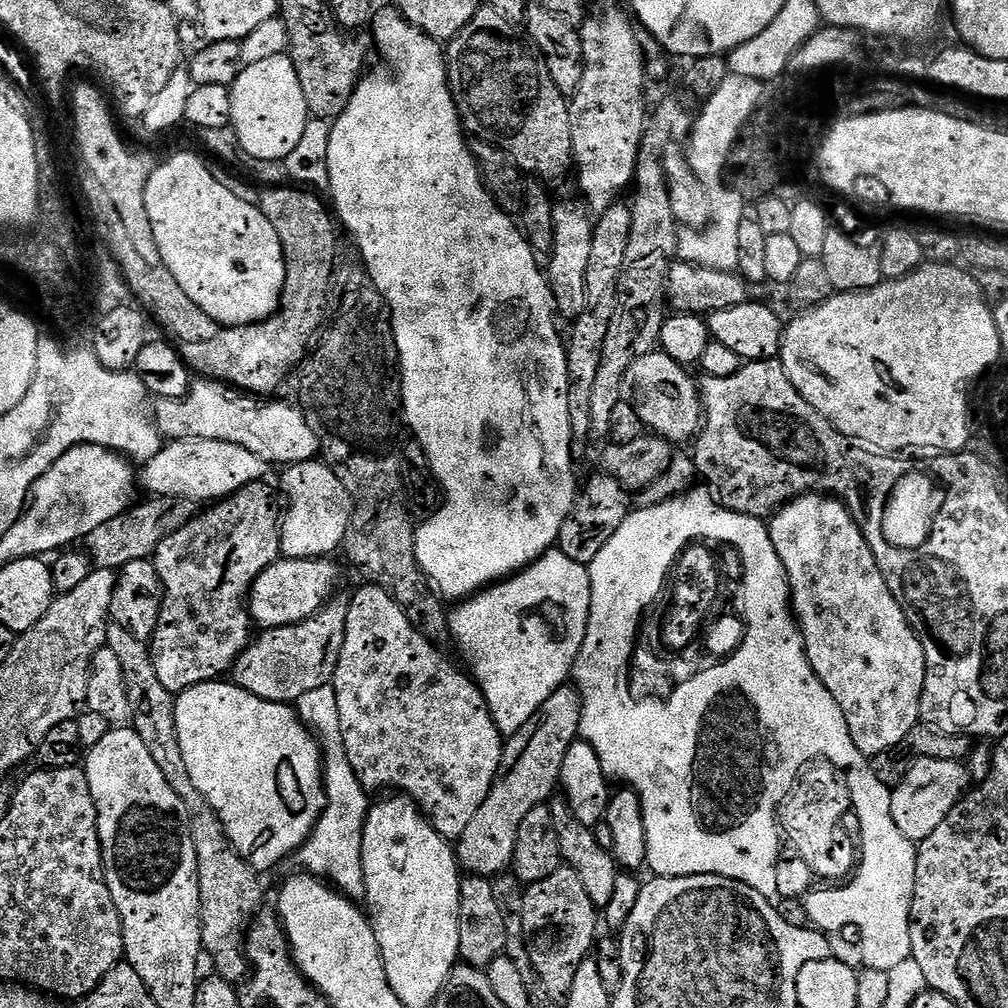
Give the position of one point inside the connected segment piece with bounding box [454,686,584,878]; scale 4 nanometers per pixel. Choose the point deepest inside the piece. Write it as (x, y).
(531, 763)

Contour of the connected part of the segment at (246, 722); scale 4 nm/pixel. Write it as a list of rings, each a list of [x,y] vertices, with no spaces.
[[[211,680],[179,693],[175,697],[178,742],[182,746],[182,758],[186,762],[186,770],[190,774],[191,780],[194,781],[194,786],[198,786],[198,794],[202,794],[202,798],[206,798],[206,802],[214,810],[214,814],[218,814],[234,850],[252,868],[255,868],[257,873],[265,874],[264,872],[270,871],[275,864],[282,863],[287,856],[289,859],[306,843],[312,831],[315,830],[320,816],[324,813],[324,758],[319,739],[300,719],[293,705],[263,700],[255,696],[253,692],[242,690],[235,682],[224,683],[220,680]]]

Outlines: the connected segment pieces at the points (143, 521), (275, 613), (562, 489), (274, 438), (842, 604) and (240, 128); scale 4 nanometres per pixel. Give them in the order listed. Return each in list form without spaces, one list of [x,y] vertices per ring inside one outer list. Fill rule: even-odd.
[[[152,496],[144,499],[148,500],[142,501],[141,504],[140,501],[133,503],[131,508],[118,514],[118,518],[102,522],[98,530],[94,530],[86,537],[86,551],[96,568],[116,572],[130,562],[152,560],[158,546],[162,546],[162,542],[166,542],[170,534],[182,530],[182,526],[192,521],[194,504],[191,500],[179,500],[169,496]]]
[[[276,560],[252,583],[248,591],[248,615],[253,625],[261,629],[290,628],[293,624],[308,620],[320,611],[333,595],[338,582],[338,568],[332,560]]]
[[[396,6],[384,8],[381,12],[379,9],[371,18],[371,30],[385,62],[392,67],[396,76],[365,75],[354,90],[346,110],[342,110],[342,114],[331,125],[328,192],[336,203],[334,212],[339,223],[343,227],[345,224],[349,234],[356,239],[360,256],[364,259],[363,267],[388,303],[400,355],[402,420],[407,431],[409,428],[416,435],[413,436],[415,443],[422,446],[443,496],[436,515],[423,521],[416,529],[416,561],[445,601],[459,602],[499,581],[507,580],[543,556],[559,541],[562,526],[576,507],[578,480],[576,484],[576,472],[572,469],[574,457],[566,374],[568,354],[565,341],[562,336],[560,340],[560,332],[556,329],[558,313],[552,303],[552,287],[548,285],[542,264],[536,261],[539,260],[538,253],[528,245],[521,225],[496,204],[472,156],[470,140],[452,96],[452,85],[448,82],[448,61],[441,41],[421,32]]]
[[[200,378],[189,387],[188,393],[180,400],[157,399],[154,404],[154,419],[156,428],[161,437],[169,441],[181,440],[182,438],[214,438],[218,442],[234,442],[238,446],[246,446],[250,454],[258,454],[258,458],[268,461],[269,465],[284,464],[291,466],[301,464],[304,460],[317,459],[320,452],[320,443],[310,430],[306,418],[301,414],[299,407],[288,404],[271,404],[268,398],[257,398],[255,395],[247,395],[242,400],[234,398],[238,394],[237,389],[221,384],[218,380]]]
[[[805,494],[797,496],[795,500],[787,501],[784,507],[771,517],[770,531],[774,550],[778,550],[778,558],[782,558],[782,566],[786,570],[792,614],[796,618],[800,636],[804,639],[804,649],[808,655],[808,661],[814,674],[822,682],[822,686],[826,686],[826,690],[830,690],[834,702],[838,702],[838,706],[846,718],[850,738],[854,738],[854,746],[858,746],[860,753],[869,758],[882,754],[882,750],[890,750],[894,746],[898,746],[898,742],[902,742],[902,738],[906,738],[906,734],[910,734],[910,730],[914,730],[914,726],[921,723],[920,703],[928,673],[926,654],[922,650],[922,642],[916,631],[910,626],[902,606],[894,598],[890,586],[886,586],[886,578],[882,578],[882,570],[878,570],[878,562],[866,542],[863,527],[849,512],[848,505],[843,500],[827,494]]]
[[[285,54],[266,58],[262,62],[243,65],[238,78],[230,85],[230,118],[232,119],[231,131],[240,132],[236,137],[234,136],[239,151],[259,160],[285,161],[294,150],[294,146],[301,141],[310,119],[306,94],[302,94],[302,82],[298,82],[298,70],[294,66],[292,57]]]

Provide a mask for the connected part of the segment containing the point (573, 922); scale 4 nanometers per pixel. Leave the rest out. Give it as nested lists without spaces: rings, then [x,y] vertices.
[[[566,866],[554,870],[550,878],[542,878],[542,882],[534,882],[524,888],[522,922],[530,962],[538,978],[542,978],[549,992],[557,997],[567,997],[580,964],[589,959],[598,940],[596,920],[598,924],[594,902],[590,902],[578,874]]]

